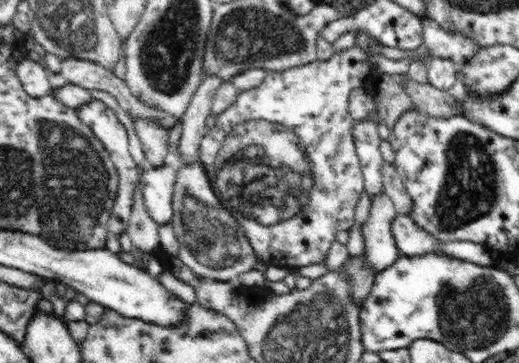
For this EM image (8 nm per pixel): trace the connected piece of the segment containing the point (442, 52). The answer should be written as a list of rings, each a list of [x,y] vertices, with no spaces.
[[[428,16],[422,22],[423,42],[432,57],[451,59],[460,67],[480,49],[476,40],[458,31],[450,33]]]

